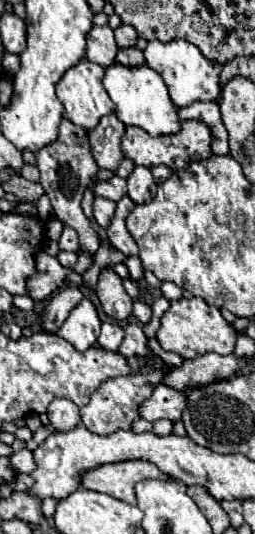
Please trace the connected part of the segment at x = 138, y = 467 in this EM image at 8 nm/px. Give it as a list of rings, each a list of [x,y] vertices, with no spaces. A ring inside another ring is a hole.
[[[120,461],[84,471],[80,475],[80,485],[134,505],[134,485],[142,479],[168,479],[168,475],[148,461]]]

